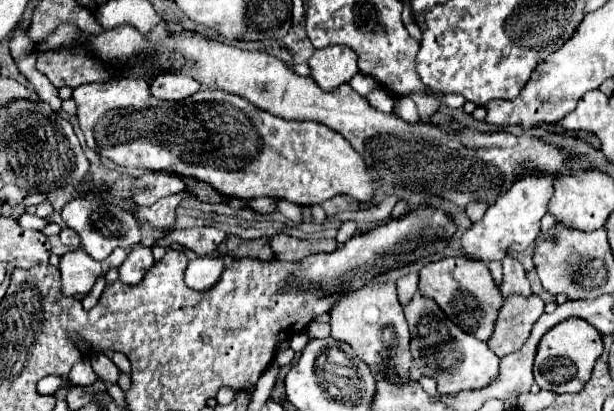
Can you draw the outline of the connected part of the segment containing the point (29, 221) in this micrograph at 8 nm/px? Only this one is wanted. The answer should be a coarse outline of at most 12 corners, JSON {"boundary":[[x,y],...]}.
{"boundary":[[29,213],[19,217],[25,229],[43,229],[47,221]]}

